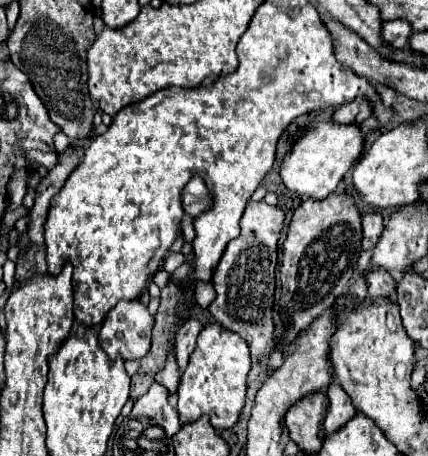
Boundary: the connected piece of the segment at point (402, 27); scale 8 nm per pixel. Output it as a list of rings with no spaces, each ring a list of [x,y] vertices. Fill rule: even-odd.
[[[404,20],[384,22],[382,38],[392,48],[406,48],[408,40],[410,40],[410,34],[412,34],[412,26],[408,26],[408,22],[404,22]]]

